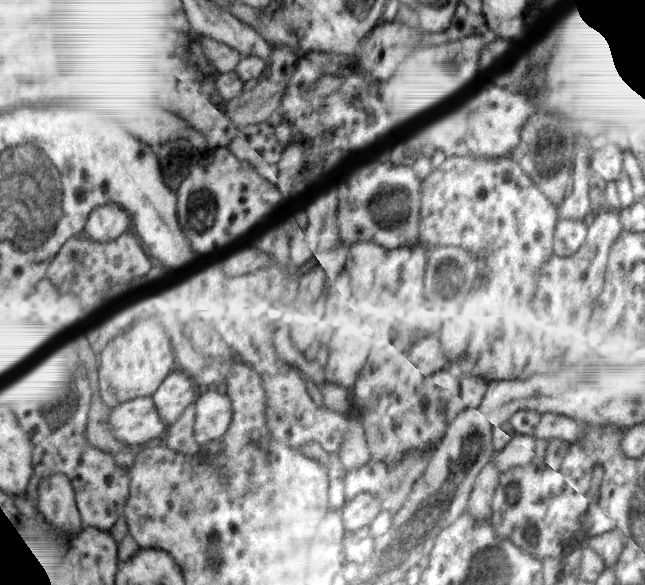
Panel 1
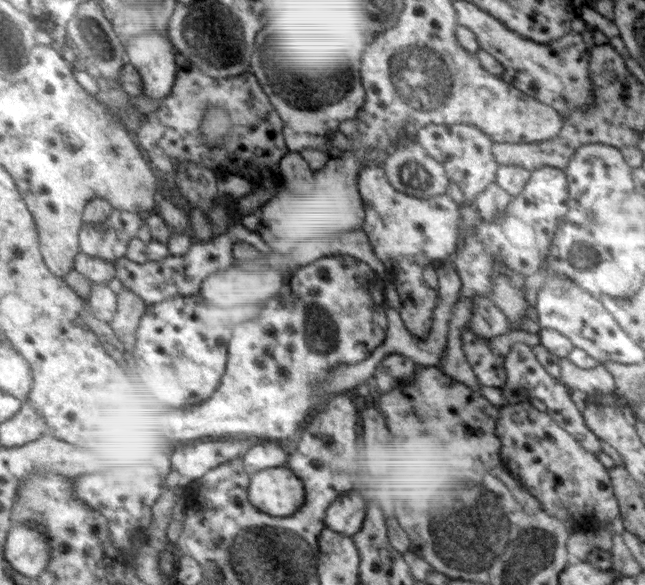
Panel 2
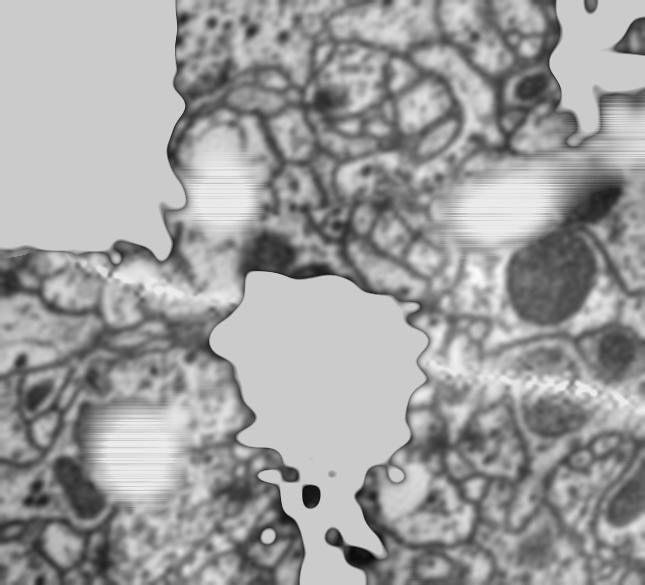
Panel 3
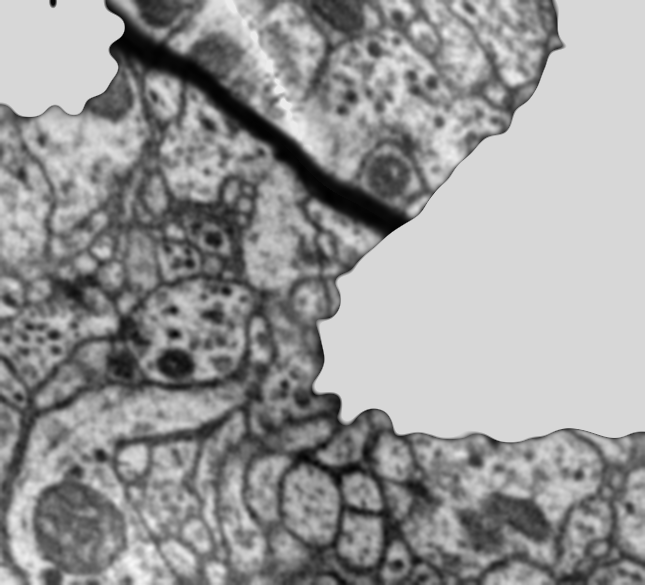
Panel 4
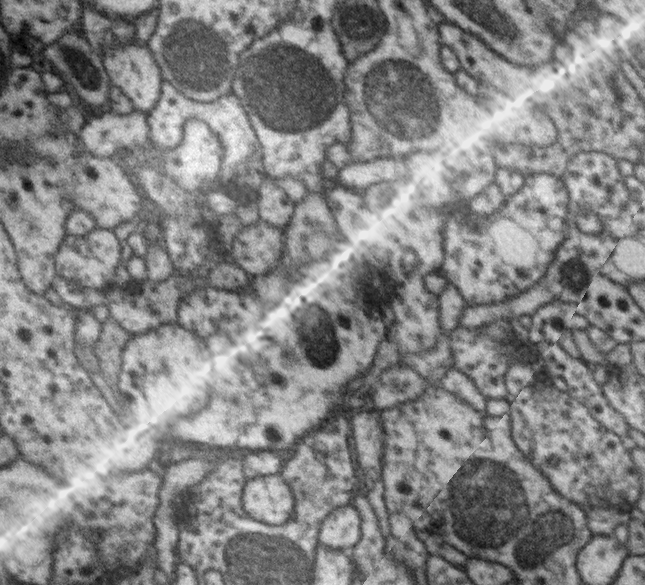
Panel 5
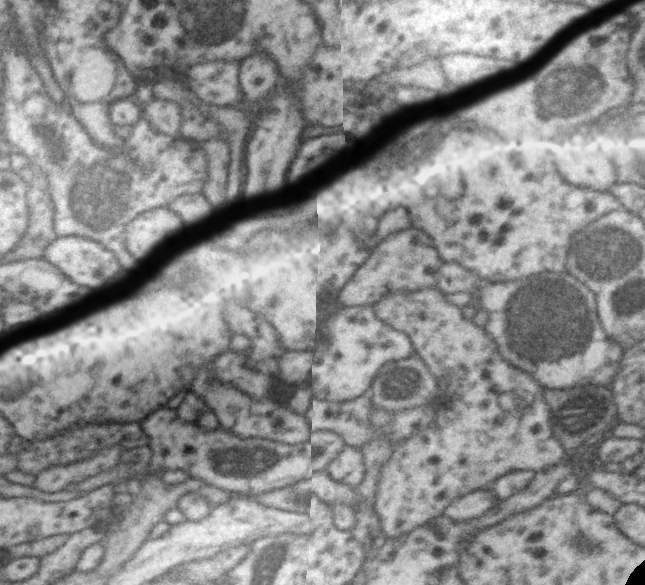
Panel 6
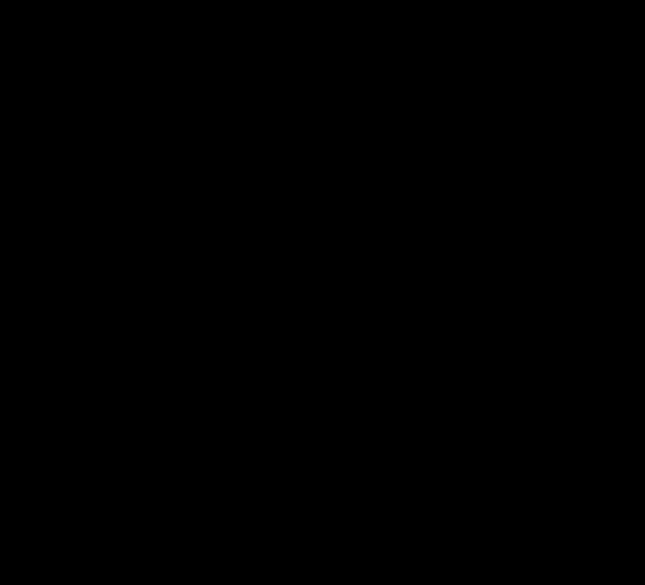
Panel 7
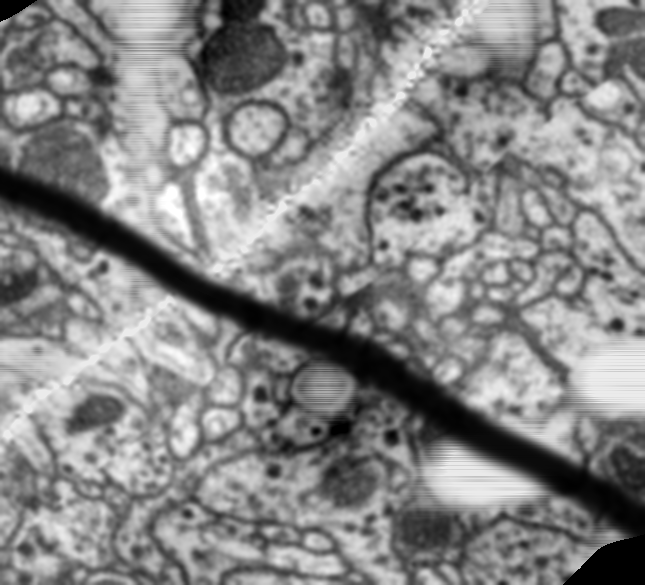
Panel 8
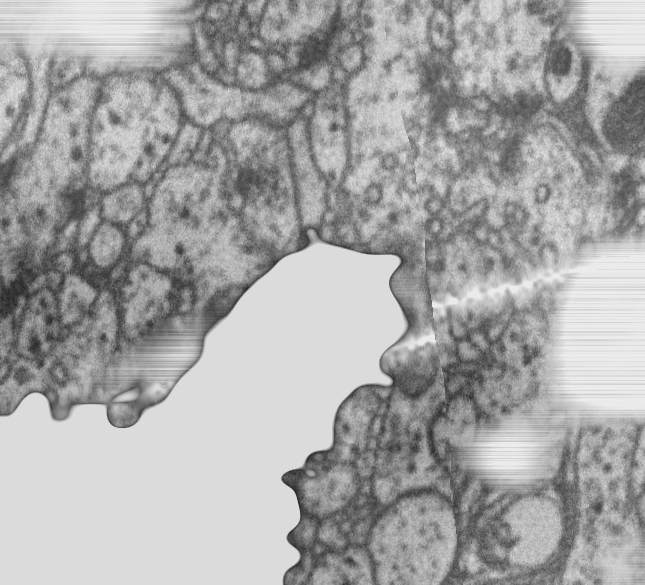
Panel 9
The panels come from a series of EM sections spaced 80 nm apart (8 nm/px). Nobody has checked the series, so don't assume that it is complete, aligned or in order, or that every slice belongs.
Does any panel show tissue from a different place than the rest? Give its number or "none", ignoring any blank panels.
9

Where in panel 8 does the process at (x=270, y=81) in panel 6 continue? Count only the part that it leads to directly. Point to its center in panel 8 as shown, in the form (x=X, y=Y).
(x=467, y=62)

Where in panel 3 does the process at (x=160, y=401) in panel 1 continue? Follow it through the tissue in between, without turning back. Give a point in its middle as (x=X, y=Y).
(x=121, y=309)

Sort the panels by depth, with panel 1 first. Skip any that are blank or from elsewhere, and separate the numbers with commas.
1, 4, 6, 8, 2, 5, 3

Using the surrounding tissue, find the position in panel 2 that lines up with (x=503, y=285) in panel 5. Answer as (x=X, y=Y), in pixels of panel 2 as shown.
(x=507, y=276)

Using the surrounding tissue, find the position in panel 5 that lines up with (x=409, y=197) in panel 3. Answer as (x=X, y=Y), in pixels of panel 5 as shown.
(x=211, y=232)

